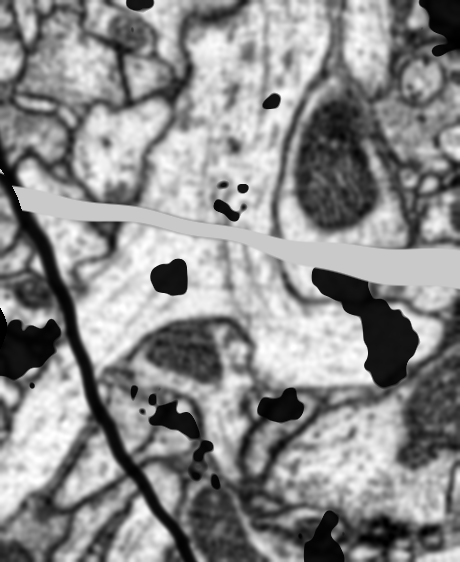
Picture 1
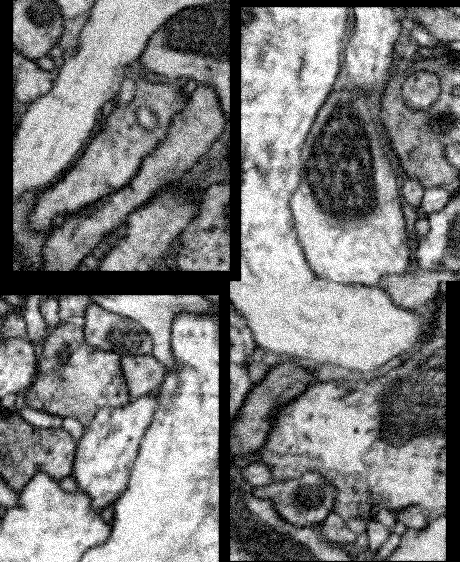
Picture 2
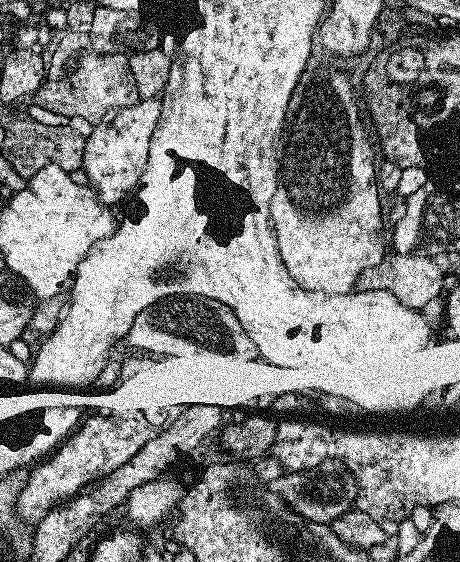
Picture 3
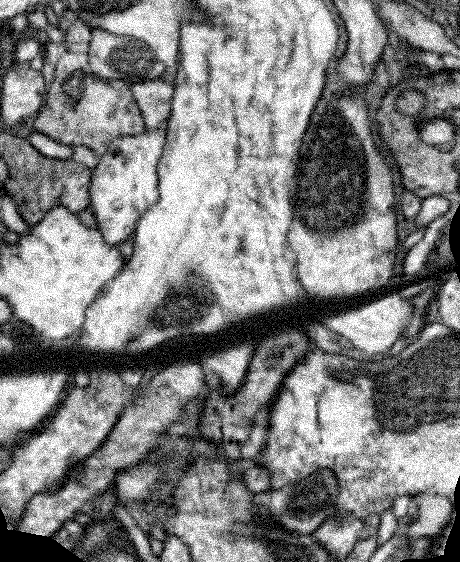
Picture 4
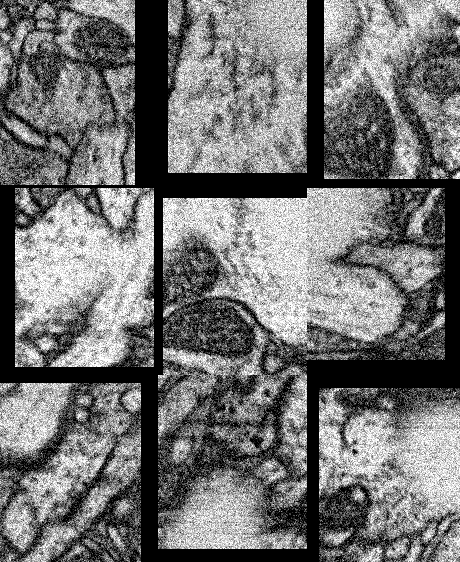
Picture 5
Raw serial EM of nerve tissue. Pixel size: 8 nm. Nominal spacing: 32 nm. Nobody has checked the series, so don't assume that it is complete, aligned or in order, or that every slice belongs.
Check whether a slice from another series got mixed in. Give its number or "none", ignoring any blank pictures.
none

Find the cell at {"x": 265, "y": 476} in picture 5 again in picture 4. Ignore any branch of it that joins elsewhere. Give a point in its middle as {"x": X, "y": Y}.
{"x": 256, "y": 480}

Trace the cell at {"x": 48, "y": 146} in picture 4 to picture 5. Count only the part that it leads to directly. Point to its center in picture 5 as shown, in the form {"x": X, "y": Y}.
{"x": 31, "y": 137}

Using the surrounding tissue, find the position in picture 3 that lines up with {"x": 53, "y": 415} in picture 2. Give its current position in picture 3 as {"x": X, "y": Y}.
{"x": 63, "y": 114}

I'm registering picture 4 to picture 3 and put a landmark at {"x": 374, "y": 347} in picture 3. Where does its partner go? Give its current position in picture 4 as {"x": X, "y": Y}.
{"x": 368, "y": 315}

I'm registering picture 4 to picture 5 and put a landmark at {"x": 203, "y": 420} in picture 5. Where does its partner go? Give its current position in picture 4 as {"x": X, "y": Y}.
{"x": 187, "y": 421}

